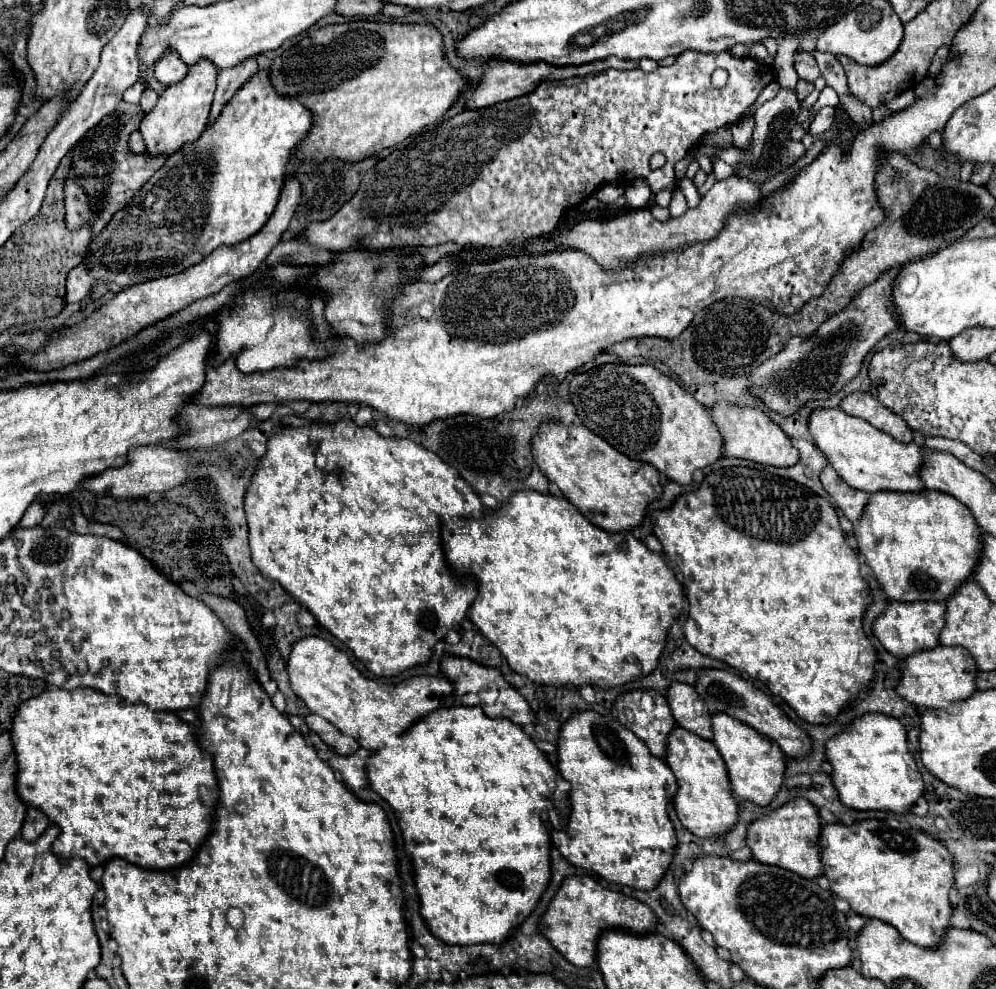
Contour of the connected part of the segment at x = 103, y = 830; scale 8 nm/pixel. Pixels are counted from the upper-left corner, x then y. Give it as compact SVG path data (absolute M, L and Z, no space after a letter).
M48 687L42 695L28 699L26 703L20 705L20 709L14 715L12 723L12 743L18 759L18 795L24 799L24 803L42 807L42 811L48 815L48 819L62 827L60 837L54 841L52 851L58 857L82 857L90 867L102 865L108 859L120 857L126 859L128 863L134 863L144 869L176 869L182 865L188 865L188 859L196 855L200 845L206 841L208 833L212 831L212 821L214 821L214 811L220 799L218 791L218 781L214 773L214 761L208 751L204 751L198 743L196 733L192 733L190 725L184 723L176 713L170 711L152 711L146 705L136 705L130 701L124 701L122 697L116 695L104 695L94 689L56 689Z

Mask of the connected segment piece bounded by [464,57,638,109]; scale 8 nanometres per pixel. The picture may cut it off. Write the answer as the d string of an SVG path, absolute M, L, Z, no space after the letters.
M610 57L610 59L604 59L604 61L594 61L590 65L580 65L580 67L554 67L554 65L548 65L548 63L530 63L530 65L516 65L516 63L502 63L502 65L494 65L494 67L488 67L482 75L482 79L478 81L478 87L474 89L472 97L466 101L466 107L464 109L482 109L482 107L490 107L490 105L496 105L500 101L508 101L508 99L514 99L514 97L520 97L520 95L526 95L528 91L534 91L542 81L550 81L550 79L568 79L568 77L576 77L576 75L586 75L586 73L596 73L596 71L602 71L602 69L620 69L620 71L626 71L626 69L636 69L638 67L638 61L624 61L624 59L618 59L618 57Z

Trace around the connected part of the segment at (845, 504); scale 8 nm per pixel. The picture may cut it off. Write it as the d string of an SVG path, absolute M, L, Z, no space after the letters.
M830 465L822 471L820 479L822 479L824 489L832 495L832 499L836 501L836 505L842 509L842 513L844 513L852 523L856 523L856 521L862 517L864 507L866 507L870 495L864 493L864 491L852 489L852 487L836 473L836 469L830 467Z

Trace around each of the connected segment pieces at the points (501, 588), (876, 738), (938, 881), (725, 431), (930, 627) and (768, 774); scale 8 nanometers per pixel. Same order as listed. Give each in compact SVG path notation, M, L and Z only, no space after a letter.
M520 491L510 497L508 507L500 507L498 511L488 511L480 519L442 519L442 539L444 539L444 553L448 563L458 575L472 575L478 581L480 597L472 603L468 611L468 619L482 631L484 637L488 637L508 659L508 665L528 677L530 681L538 685L574 685L574 687L584 687L584 685L598 685L602 689L614 689L622 687L626 683L632 683L636 679L642 679L650 675L660 661L660 655L666 647L668 631L682 613L684 607L684 587L676 577L674 567L658 553L650 551L640 539L636 539L630 531L620 531L620 533L608 533L594 523L590 523L568 499L560 499L554 495L540 495L538 491Z
M880 713L858 717L844 733L826 743L826 755L834 767L832 781L840 793L840 801L852 809L910 813L910 807L924 793L922 773L908 751L906 729L896 717Z
M860 821L854 825L834 823L824 825L820 833L820 849L826 877L830 881L832 891L850 903L852 911L866 919L880 919L888 925L894 925L904 939L914 945L936 949L942 945L950 929L952 903L950 889L954 887L954 855L944 847L942 841L916 831L916 829L894 829L886 821Z
M718 403L712 409L712 419L724 437L724 455L756 461L772 467L792 467L800 461L800 451L792 445L790 437L758 407L738 407L728 403Z
M892 601L888 609L874 621L874 635L892 655L906 659L908 655L928 651L940 643L938 635L944 627L944 613L946 605L938 601L916 601L916 603Z
M718 713L712 717L712 729L714 729L714 745L722 753L726 765L728 765L728 775L730 775L730 785L732 791L738 799L752 801L760 807L770 805L770 801L778 795L786 771L786 755L778 747L776 741L770 737L760 735L746 723L740 723L734 717L728 717L724 713Z

